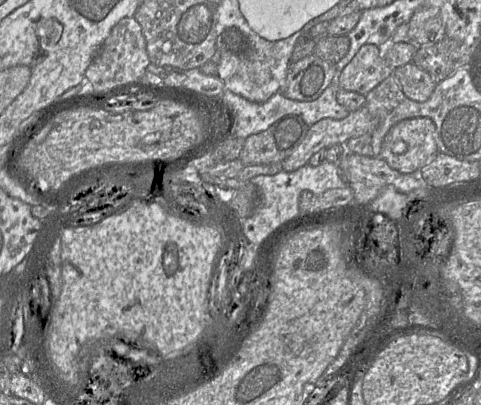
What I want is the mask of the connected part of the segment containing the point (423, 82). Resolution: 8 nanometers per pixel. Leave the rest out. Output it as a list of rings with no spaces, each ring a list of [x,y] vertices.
[[[413,61],[394,69],[393,75],[403,93],[417,102],[426,101],[437,85],[435,79]]]

